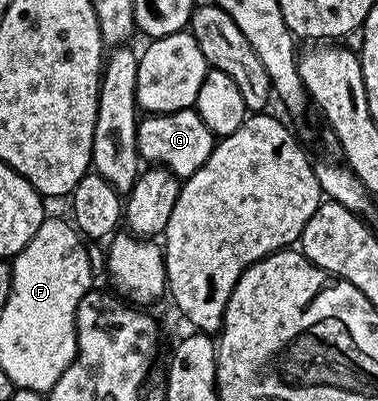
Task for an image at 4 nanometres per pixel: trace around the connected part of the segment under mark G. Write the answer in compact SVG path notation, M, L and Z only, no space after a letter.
M193 108L171 114L152 114L143 117L138 124L138 155L141 161L171 170L180 180L191 178L206 163L215 145L216 135Z

